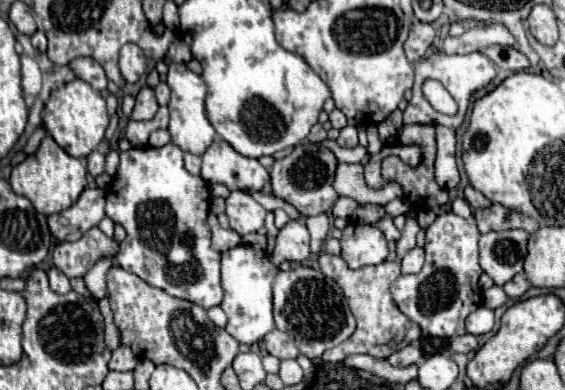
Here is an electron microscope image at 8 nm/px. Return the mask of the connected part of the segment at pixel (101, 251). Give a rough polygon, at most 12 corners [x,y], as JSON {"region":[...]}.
{"region":[[98,227],[78,241],[58,243],[54,265],[68,277],[84,275],[116,241]]}

